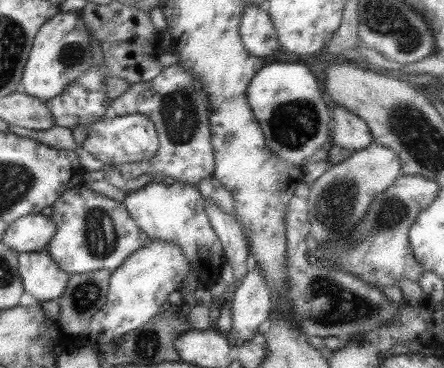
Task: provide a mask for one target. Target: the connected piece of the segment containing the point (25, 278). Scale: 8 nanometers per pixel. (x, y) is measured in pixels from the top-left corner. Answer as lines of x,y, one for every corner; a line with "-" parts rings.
46,250
17,253
17,272
23,292
38,304
59,298
69,276
58,268

